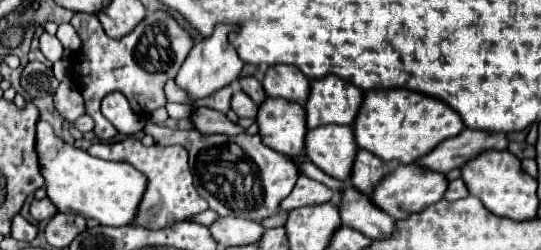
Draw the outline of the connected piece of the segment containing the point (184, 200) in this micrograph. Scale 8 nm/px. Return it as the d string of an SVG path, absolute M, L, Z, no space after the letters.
M127 137L121 143L96 142L89 147L88 152L92 156L101 157L101 159L125 161L147 175L149 185L147 185L147 191L143 195L143 201L139 205L135 225L143 225L147 229L163 229L163 227L173 225L177 221L191 219L193 215L207 209L205 199L201 199L193 187L193 177L191 177L191 171L187 165L187 151L181 145L145 147L139 139Z

